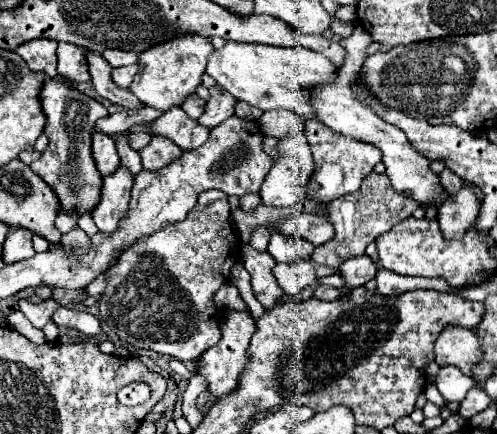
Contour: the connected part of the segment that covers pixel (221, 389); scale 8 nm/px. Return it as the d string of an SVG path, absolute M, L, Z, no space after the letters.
M224 310L224 320L220 322L220 330L222 330L222 340L214 348L202 354L202 368L200 368L200 376L204 376L210 382L210 394L214 400L232 392L238 386L238 376L248 362L246 350L250 346L252 334L256 332L256 322L248 310L242 310L242 312Z

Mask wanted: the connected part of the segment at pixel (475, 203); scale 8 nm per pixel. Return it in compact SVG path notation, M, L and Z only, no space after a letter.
M462 186L456 196L448 196L438 208L438 222L444 238L458 240L466 234L468 226L476 222L480 212L480 200L470 186Z

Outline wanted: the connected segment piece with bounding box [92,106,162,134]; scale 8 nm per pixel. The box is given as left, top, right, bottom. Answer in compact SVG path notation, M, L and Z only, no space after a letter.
M144 106L142 110L118 110L106 118L100 118L94 126L92 126L92 132L100 132L100 134L122 134L122 132L128 132L130 126L134 124L142 124L142 122L152 122L160 116L162 112L160 110L154 110L154 108L148 108Z

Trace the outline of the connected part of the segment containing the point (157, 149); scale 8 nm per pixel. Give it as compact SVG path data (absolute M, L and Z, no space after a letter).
M152 136L150 144L140 150L142 170L160 170L182 156L182 150L164 136Z

